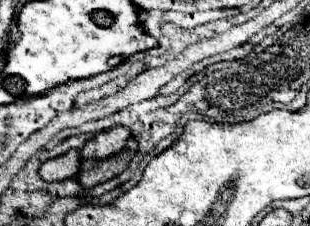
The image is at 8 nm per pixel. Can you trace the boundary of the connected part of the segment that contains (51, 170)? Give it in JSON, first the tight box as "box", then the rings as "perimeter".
{"box":[39,150,81,182],"perimeter":[[[69,150],[57,158],[51,158],[47,162],[41,164],[39,168],[39,176],[45,182],[57,182],[57,180],[65,180],[65,178],[73,178],[77,174],[77,168],[81,164],[81,156],[77,150]]]}

